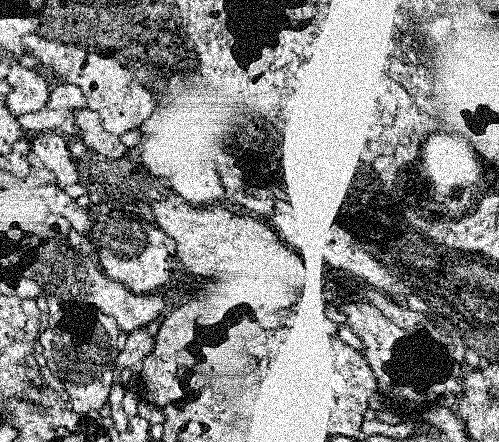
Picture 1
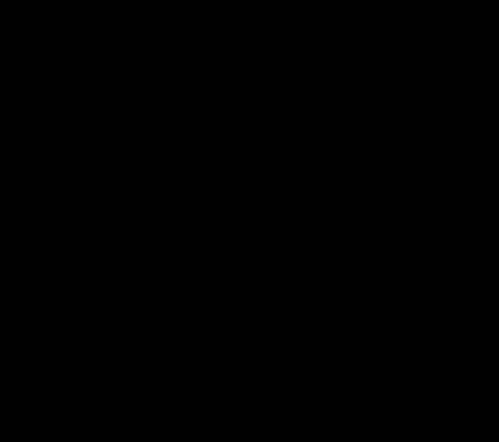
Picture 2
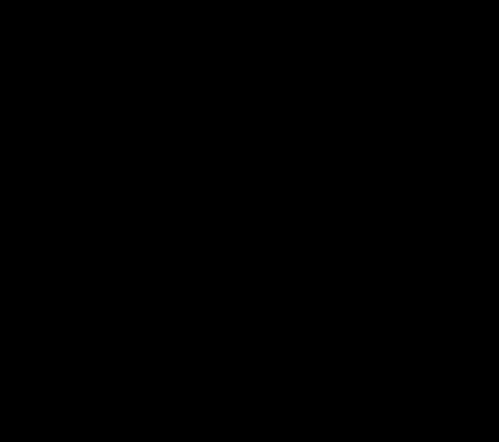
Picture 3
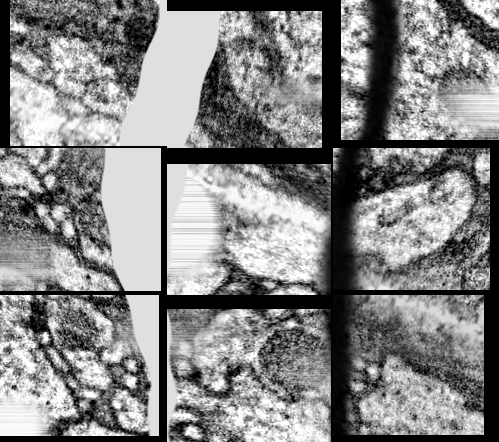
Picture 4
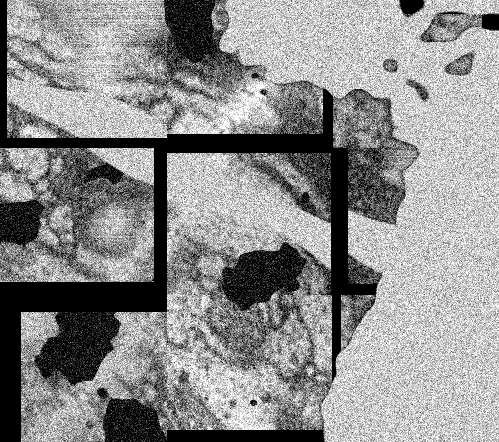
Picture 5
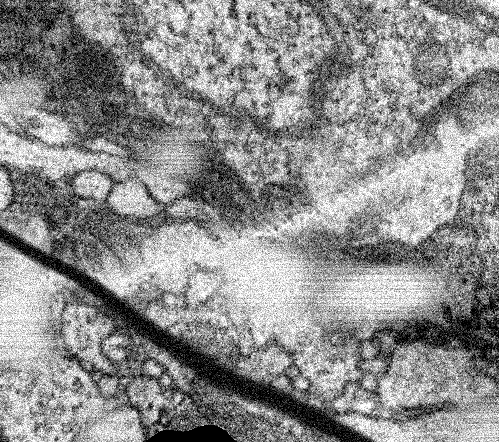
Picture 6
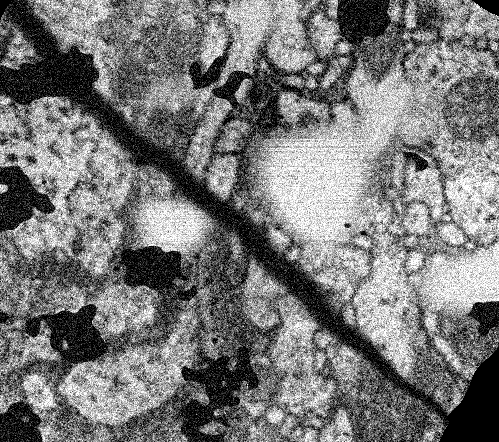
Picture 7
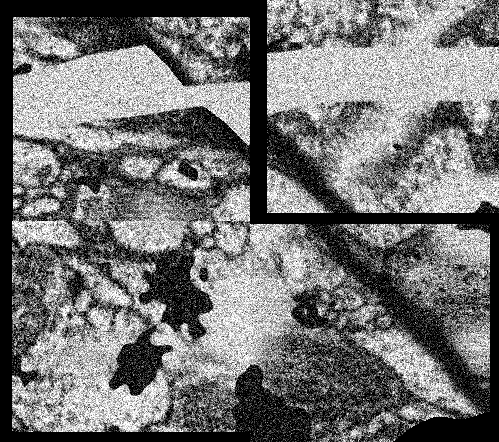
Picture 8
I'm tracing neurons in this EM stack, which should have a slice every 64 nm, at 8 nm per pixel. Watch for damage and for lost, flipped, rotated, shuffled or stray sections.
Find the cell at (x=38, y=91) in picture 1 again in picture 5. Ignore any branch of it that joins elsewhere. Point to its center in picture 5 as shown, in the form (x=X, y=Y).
(x=30, y=32)

